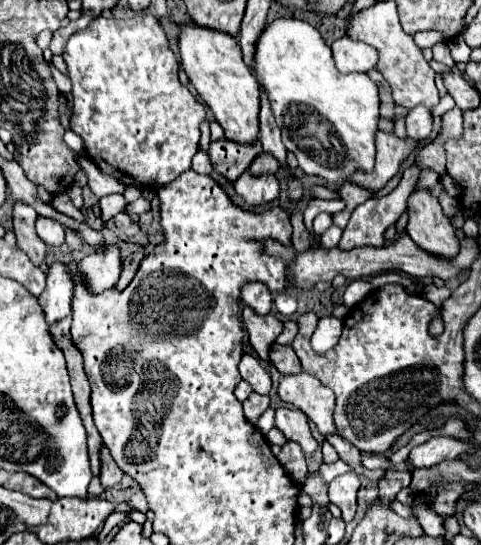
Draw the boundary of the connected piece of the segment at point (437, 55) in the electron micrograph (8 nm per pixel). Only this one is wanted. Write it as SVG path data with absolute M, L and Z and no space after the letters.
M438 42L436 46L432 46L432 52L434 52L434 60L438 60L438 62L442 62L442 64L446 64L446 66L454 66L454 64L456 64L456 62L452 60L452 56L450 56L448 44Z

